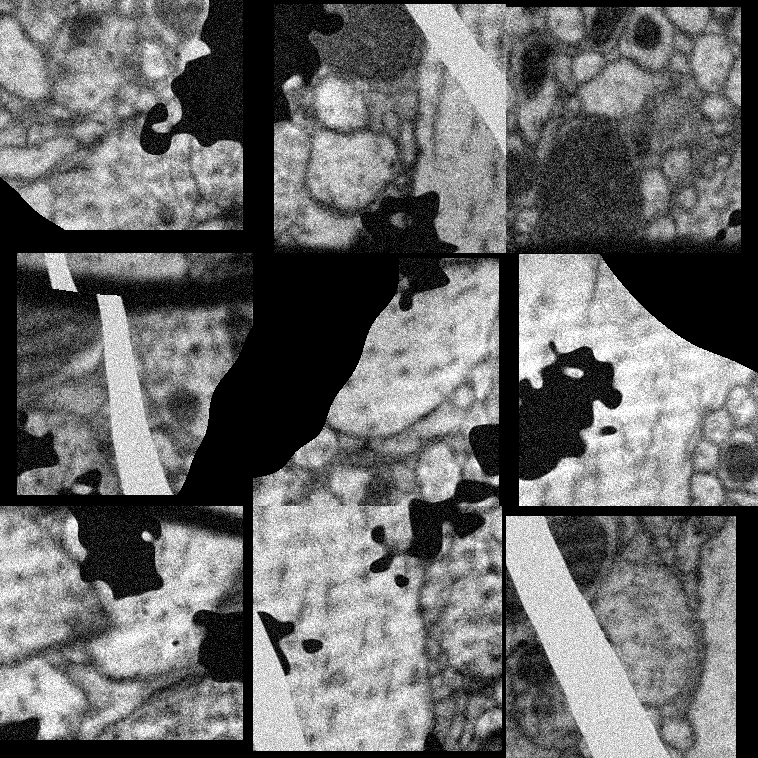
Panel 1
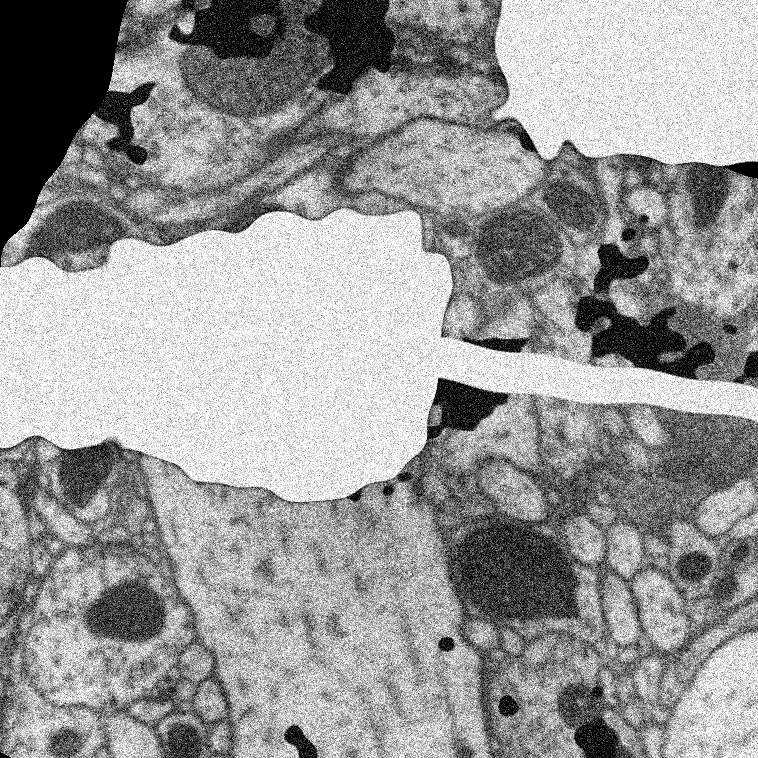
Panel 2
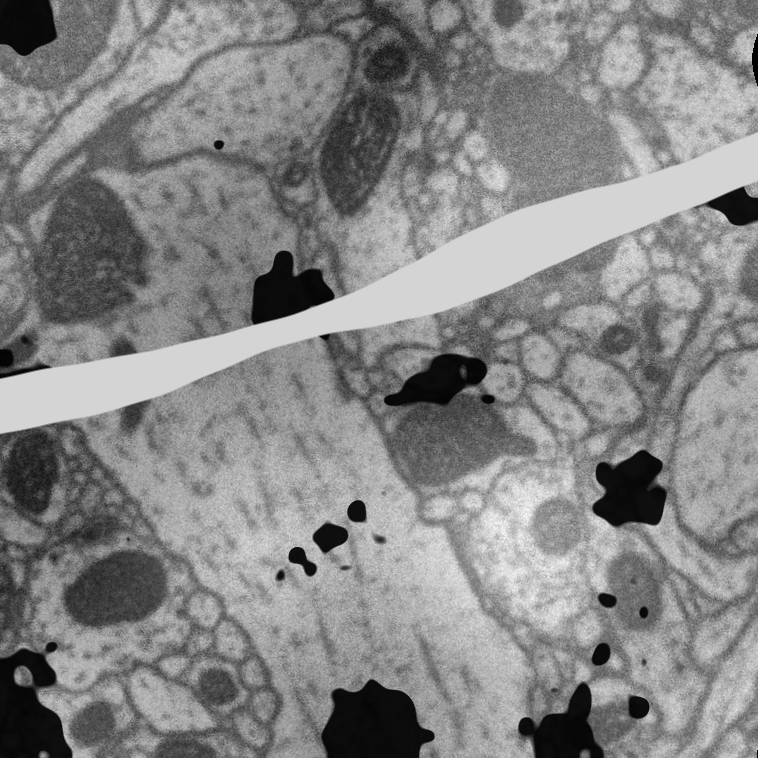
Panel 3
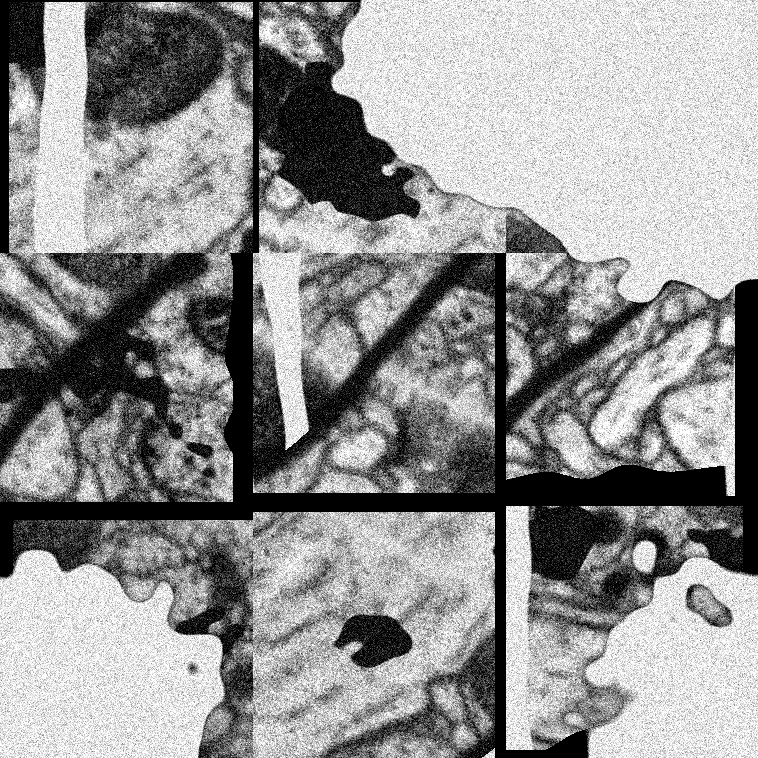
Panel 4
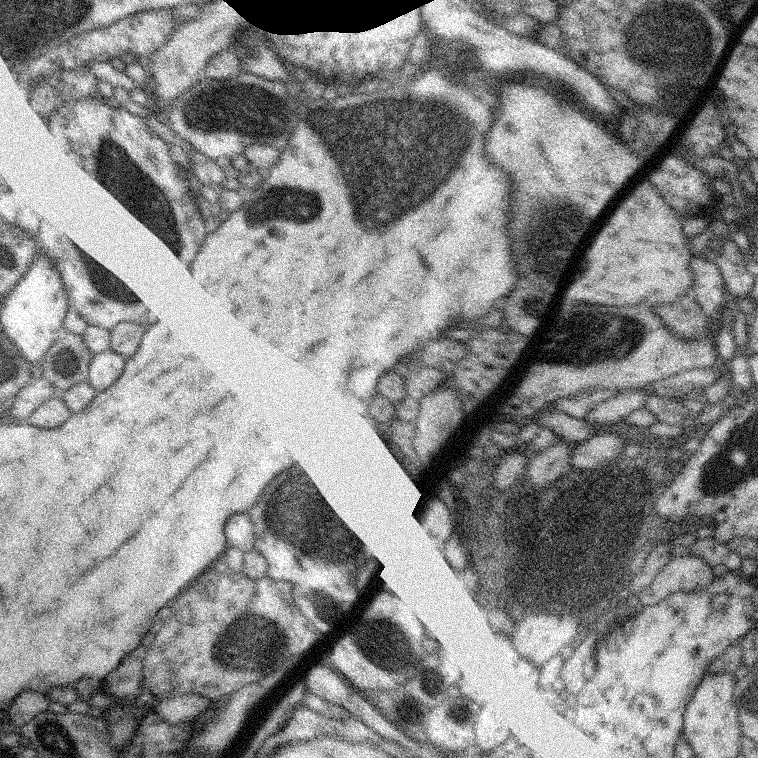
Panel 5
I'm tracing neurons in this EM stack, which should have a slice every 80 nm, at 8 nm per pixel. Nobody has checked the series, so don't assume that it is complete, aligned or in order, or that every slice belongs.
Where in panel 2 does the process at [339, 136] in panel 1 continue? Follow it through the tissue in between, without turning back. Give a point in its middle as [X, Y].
[515, 246]

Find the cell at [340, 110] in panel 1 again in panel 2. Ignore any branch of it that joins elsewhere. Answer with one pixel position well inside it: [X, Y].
[516, 493]

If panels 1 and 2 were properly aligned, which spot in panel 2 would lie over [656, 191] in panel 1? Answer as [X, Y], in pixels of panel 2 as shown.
[650, 434]

